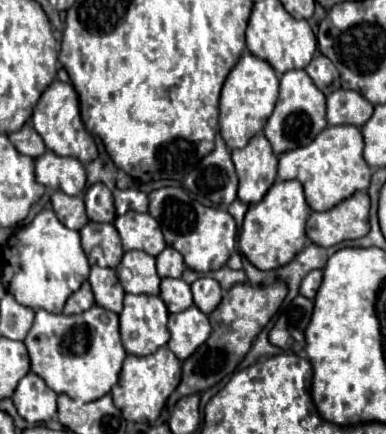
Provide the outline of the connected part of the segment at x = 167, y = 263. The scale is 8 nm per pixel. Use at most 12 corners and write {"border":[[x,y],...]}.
{"border":[[173,247],[157,255],[159,277],[181,277],[183,257]]}

